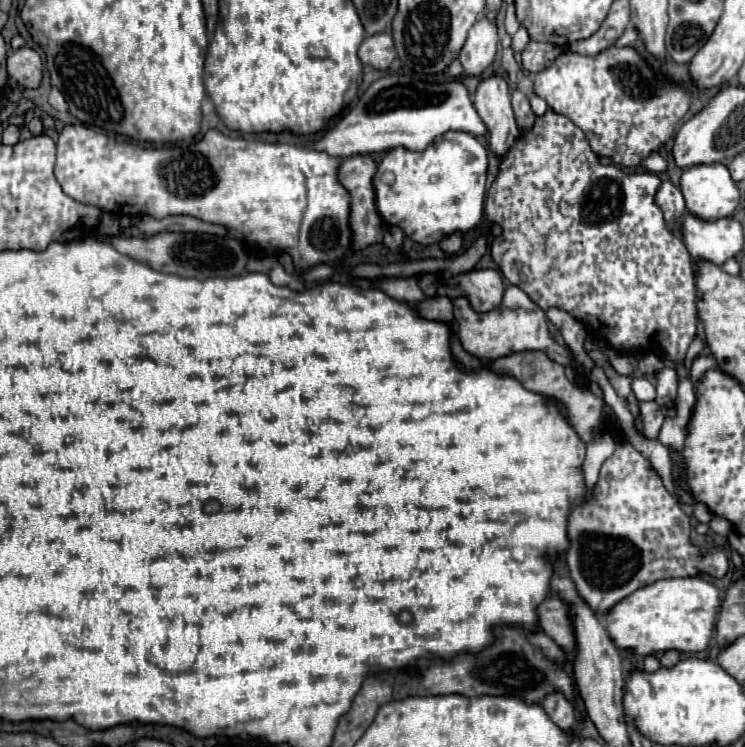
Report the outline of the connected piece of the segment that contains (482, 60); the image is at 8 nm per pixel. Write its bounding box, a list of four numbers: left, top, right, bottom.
[461,18,497,76]

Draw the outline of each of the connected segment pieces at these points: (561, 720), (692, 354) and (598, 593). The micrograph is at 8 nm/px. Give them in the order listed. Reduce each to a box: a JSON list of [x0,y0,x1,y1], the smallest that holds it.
[[541,692,577,730],[685,335,704,376],[567,438,729,614]]

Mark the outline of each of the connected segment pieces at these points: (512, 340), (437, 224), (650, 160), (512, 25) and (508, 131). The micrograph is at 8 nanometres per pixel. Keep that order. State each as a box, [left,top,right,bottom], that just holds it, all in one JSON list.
[[453,286,569,366],[373,130,487,244],[641,152,667,172],[505,4,519,36],[473,76,519,160]]

